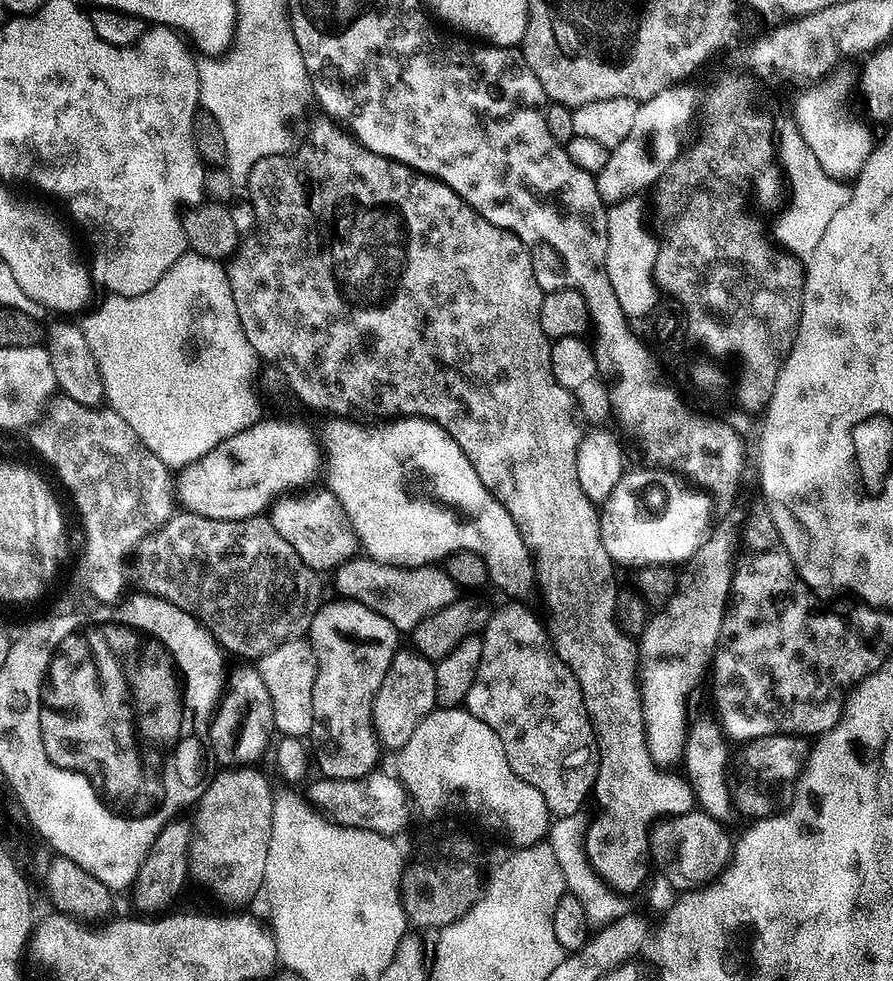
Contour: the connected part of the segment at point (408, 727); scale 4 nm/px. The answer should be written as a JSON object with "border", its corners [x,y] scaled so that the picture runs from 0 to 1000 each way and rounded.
{"border":[[[449,660],[441,667],[432,683],[432,691],[428,691],[428,699],[423,699],[423,707],[417,717],[417,739],[422,754],[431,764],[447,765],[458,755],[465,741],[488,722],[487,686],[487,676],[460,660]]]}

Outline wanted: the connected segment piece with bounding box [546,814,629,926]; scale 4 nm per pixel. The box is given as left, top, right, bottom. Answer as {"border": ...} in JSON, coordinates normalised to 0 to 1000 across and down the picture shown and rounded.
{"border":[[[653,831],[628,832],[615,844],[611,857],[619,863],[620,872],[625,875],[625,880],[633,892],[633,903],[635,908],[652,919],[652,928],[656,928],[658,941],[663,944],[675,944],[693,937],[704,929],[703,922],[698,912],[680,900],[663,885],[662,878],[658,877],[658,870],[654,865],[654,854],[656,851],[656,836]]]}

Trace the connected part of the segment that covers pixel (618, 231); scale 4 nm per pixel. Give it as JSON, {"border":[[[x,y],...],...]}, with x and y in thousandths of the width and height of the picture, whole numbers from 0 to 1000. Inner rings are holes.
{"border":[[[709,202],[684,209],[679,222],[679,279],[683,279],[683,292],[704,324],[723,324],[730,313],[737,309],[737,295],[730,284],[735,266],[735,242],[723,231],[723,214],[717,210],[717,206],[716,203]]]}

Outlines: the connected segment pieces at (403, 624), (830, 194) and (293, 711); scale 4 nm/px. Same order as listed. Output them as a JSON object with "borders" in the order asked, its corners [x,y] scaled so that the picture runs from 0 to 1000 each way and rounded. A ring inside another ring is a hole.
{"borders":[[[[403,565],[375,580],[376,599],[382,609],[400,612],[405,618],[428,626],[449,645],[460,645],[461,641],[484,624],[489,624],[512,611],[513,600],[507,591],[497,584],[496,578],[447,579],[440,575],[429,575]]],[[[890,125],[878,127],[871,139],[871,162],[880,176],[881,187],[885,189],[885,203],[881,205],[882,213],[873,220],[873,225],[867,232],[868,244],[872,250],[886,257],[888,261],[903,263],[916,251],[920,239],[925,239],[925,229],[952,206],[953,191],[944,183],[935,183],[912,161],[912,153],[903,149],[898,137]],[[887,200],[887,205],[886,204]]],[[[344,651],[321,652],[290,670],[289,682],[302,707],[308,745],[318,752],[340,752],[352,740],[352,691],[354,668]]]]}

